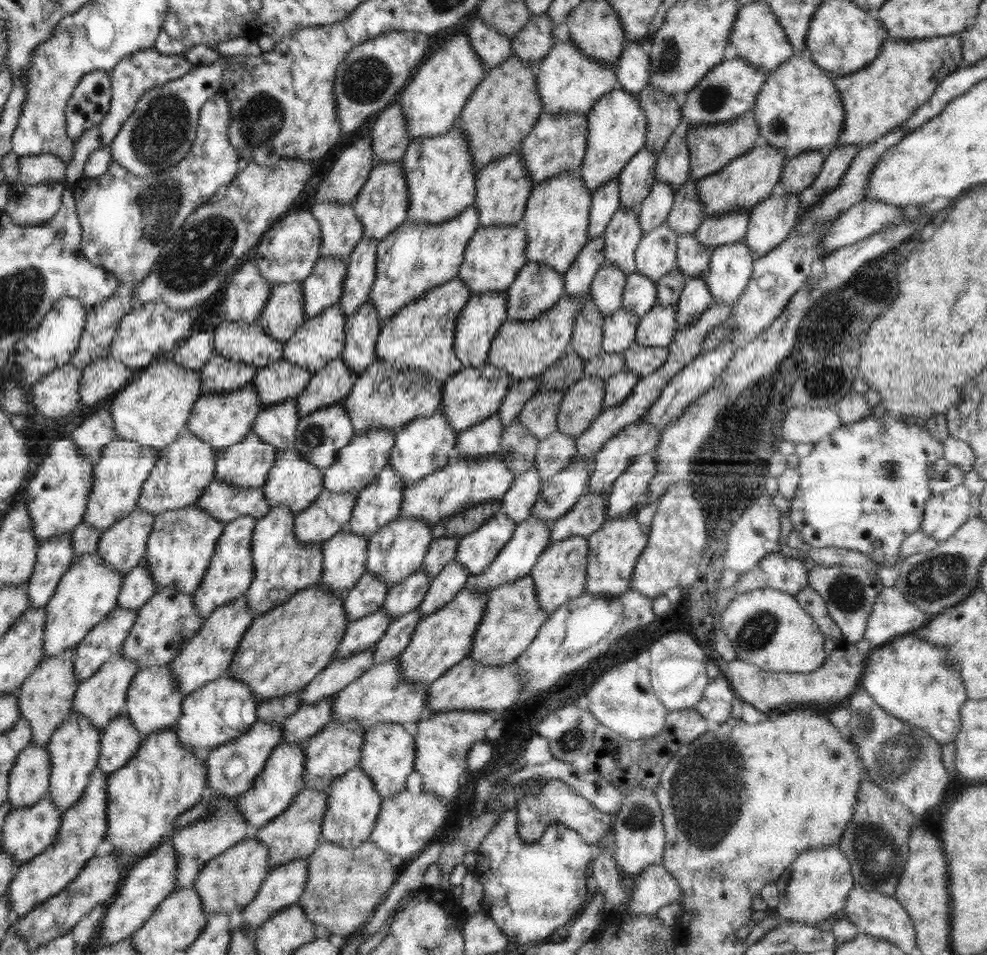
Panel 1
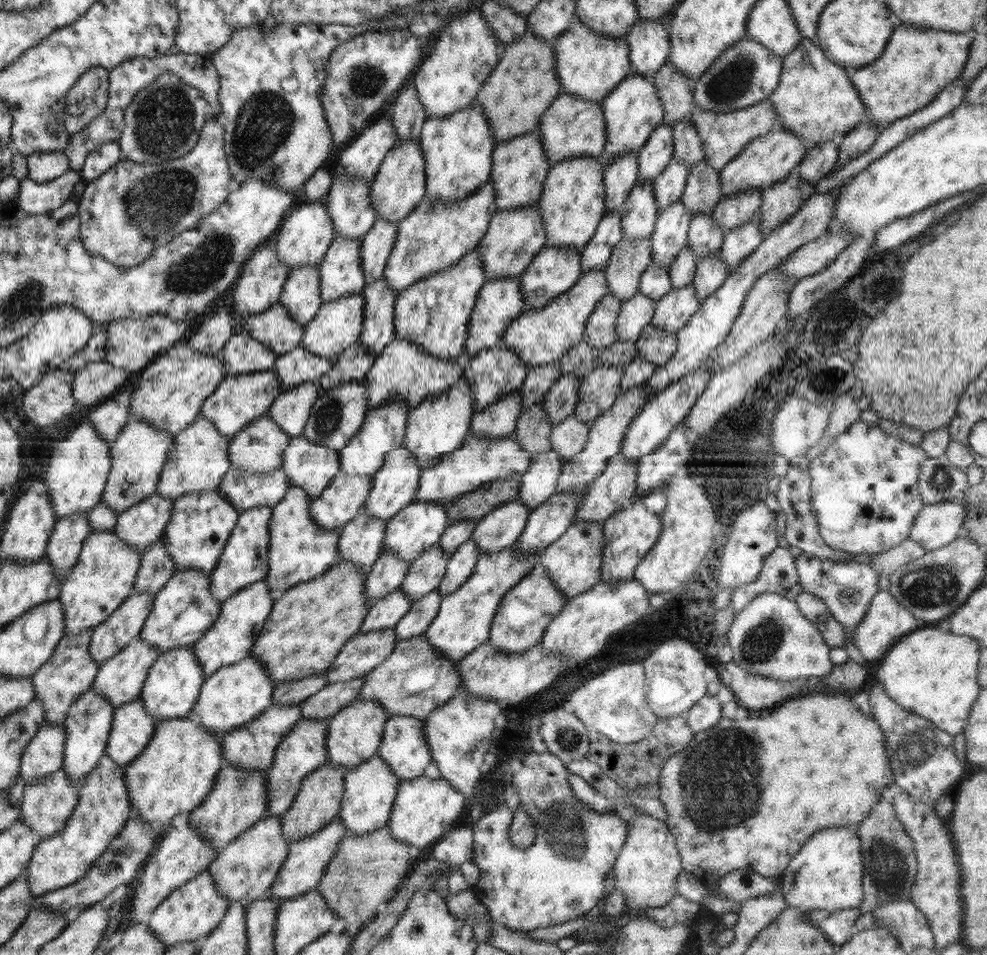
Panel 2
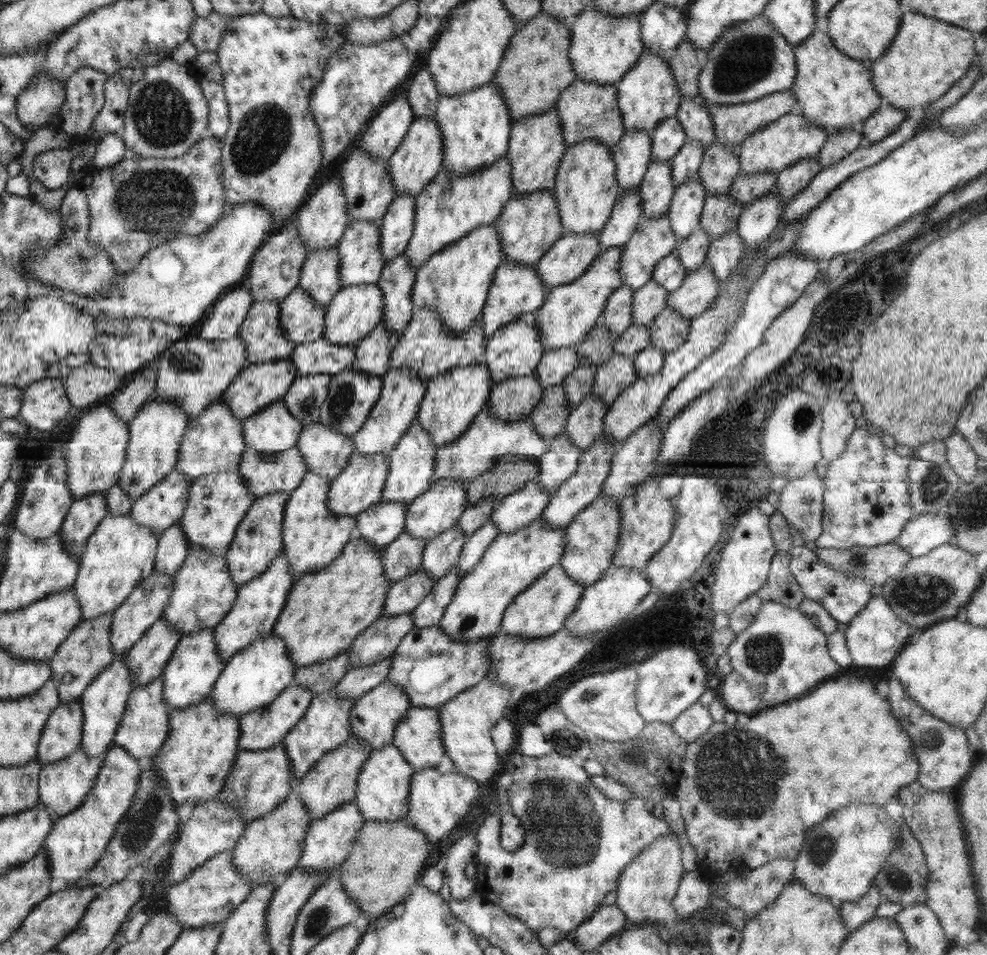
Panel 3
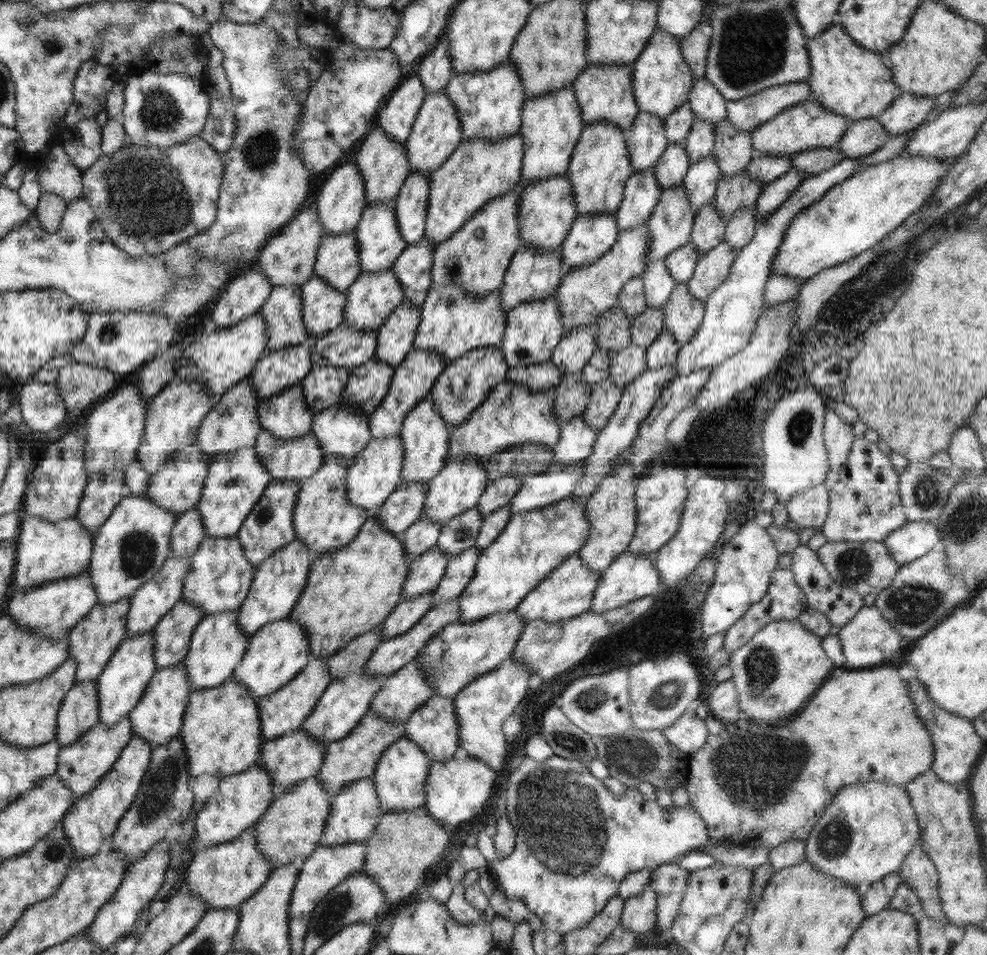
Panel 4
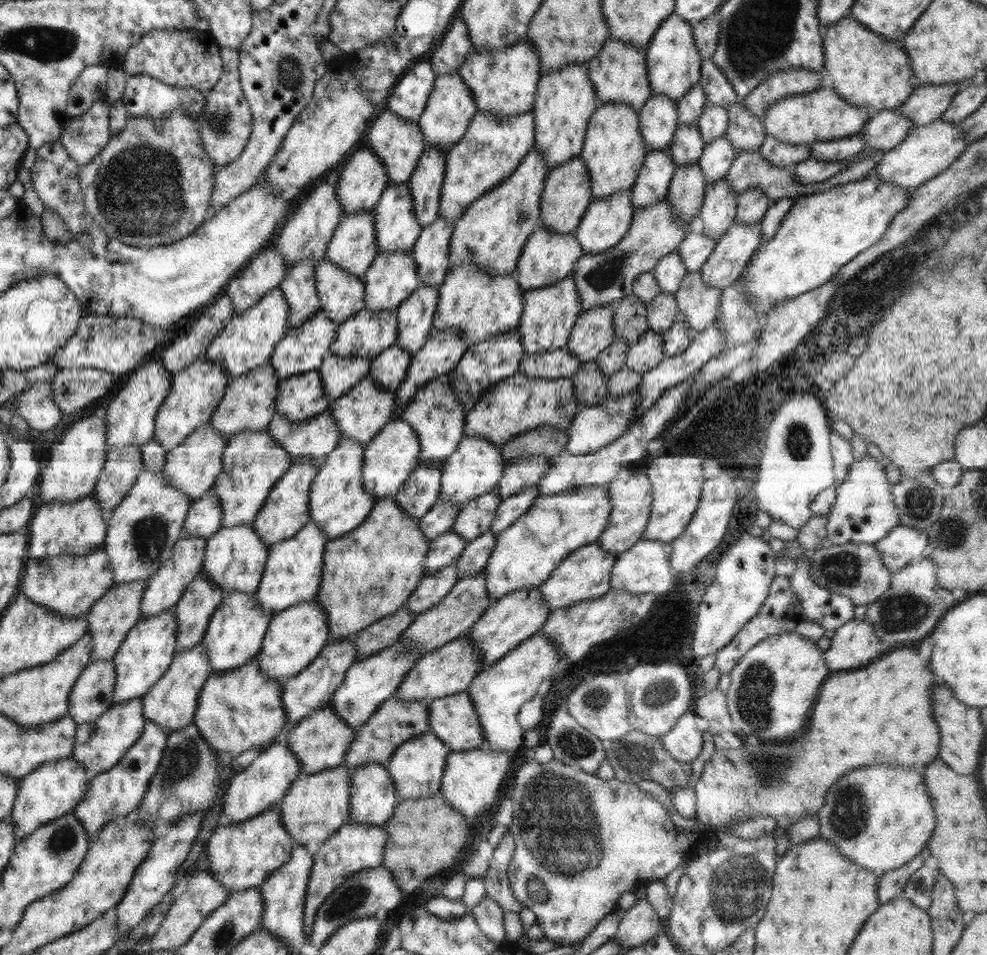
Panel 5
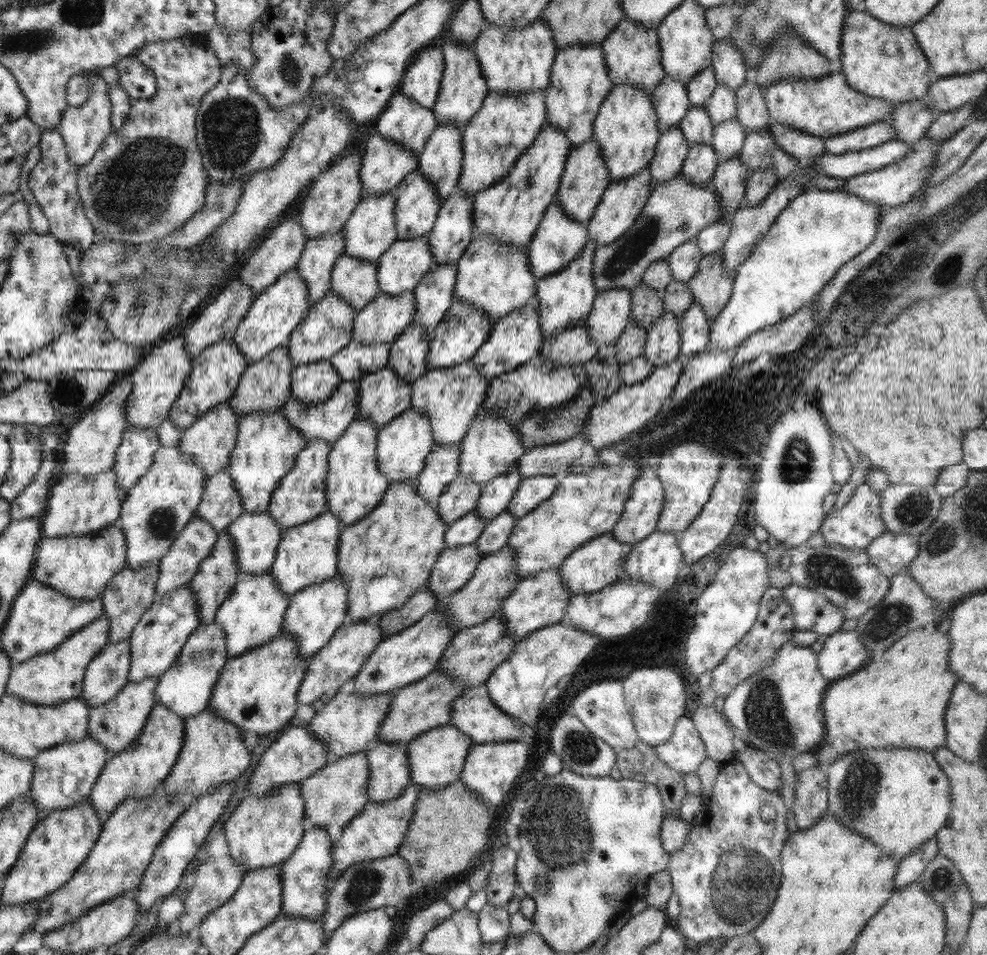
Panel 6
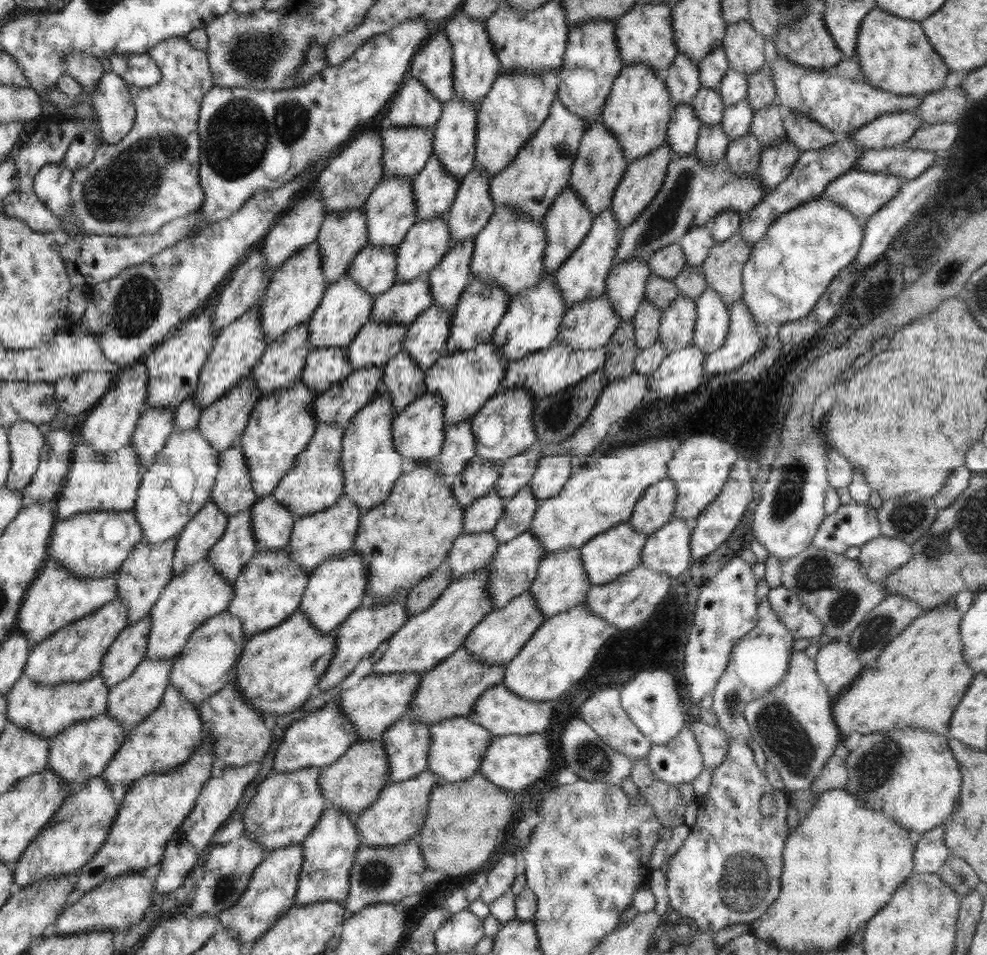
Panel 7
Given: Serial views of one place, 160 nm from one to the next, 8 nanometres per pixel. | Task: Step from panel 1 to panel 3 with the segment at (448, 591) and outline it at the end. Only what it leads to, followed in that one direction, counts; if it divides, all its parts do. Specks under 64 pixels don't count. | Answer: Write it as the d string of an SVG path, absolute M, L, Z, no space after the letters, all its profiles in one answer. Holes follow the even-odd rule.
M490 520L475 530L464 543L460 551L457 566L459 576L464 576L470 572L477 562L480 562L484 551L494 542L494 539L500 534L497 526Z

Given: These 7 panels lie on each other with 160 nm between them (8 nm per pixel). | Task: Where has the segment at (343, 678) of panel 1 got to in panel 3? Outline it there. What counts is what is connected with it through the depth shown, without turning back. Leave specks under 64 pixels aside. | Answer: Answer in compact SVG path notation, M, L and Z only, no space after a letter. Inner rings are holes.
M411 613L380 616L349 646L349 664L368 666L390 657L400 641L415 627Z

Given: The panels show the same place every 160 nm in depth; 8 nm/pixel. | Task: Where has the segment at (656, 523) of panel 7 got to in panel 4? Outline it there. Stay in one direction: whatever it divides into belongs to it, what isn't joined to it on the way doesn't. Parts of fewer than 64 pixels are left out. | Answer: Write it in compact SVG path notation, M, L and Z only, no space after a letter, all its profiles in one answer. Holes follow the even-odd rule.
M610 475L600 482L596 491L585 502L585 517L589 520L588 538L577 552L581 563L592 570L603 572L611 562L627 550L636 530L636 479L624 480Z

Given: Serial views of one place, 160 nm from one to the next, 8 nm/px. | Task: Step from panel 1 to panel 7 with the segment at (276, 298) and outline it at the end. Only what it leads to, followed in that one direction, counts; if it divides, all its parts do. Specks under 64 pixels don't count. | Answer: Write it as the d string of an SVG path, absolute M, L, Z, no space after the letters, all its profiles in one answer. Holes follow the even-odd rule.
M382 176L364 204L368 242L372 246L400 245L411 226L417 223L417 208L413 197L413 178Z

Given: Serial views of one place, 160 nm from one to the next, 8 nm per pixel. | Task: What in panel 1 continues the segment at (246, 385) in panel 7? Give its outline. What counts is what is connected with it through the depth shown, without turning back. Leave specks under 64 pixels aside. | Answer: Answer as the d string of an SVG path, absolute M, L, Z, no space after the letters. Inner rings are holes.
M137 506L126 518L115 522L110 528L101 533L96 552L108 568L113 568L125 575L141 563L145 558L147 540L152 532L152 523L155 516L156 514L144 512Z

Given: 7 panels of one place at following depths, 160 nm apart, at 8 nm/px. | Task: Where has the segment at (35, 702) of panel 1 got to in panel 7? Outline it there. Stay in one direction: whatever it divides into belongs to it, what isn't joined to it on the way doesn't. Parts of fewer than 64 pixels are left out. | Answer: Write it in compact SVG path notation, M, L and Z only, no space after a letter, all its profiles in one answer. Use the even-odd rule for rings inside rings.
M177 536L152 544L144 538L135 544L129 557L117 570L117 598L128 605L127 626L134 625L134 622L142 620L149 614L152 606L160 598L160 593L173 577L172 559L175 555L176 541Z

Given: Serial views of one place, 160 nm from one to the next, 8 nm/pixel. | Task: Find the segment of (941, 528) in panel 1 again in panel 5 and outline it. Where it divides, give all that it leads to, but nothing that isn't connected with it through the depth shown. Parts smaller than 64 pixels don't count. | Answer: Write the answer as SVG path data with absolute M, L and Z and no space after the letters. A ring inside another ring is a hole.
M898 525L874 546L884 566L892 573L914 560L928 556L928 535L922 529Z

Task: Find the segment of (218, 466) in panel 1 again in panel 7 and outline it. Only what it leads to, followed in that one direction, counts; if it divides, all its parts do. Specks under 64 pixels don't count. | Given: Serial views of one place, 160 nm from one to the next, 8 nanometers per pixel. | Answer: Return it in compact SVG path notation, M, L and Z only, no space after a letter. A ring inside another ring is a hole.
M348 347L312 348L300 380L316 393L324 393L334 383L346 379L353 370L348 361Z

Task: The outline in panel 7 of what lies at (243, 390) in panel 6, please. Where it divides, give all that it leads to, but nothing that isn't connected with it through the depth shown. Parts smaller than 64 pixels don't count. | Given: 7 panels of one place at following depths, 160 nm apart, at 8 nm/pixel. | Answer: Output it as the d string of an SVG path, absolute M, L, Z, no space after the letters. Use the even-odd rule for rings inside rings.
M302 323L268 343L260 362L250 375L260 393L270 395L301 379L312 349L308 340L308 327L307 323Z

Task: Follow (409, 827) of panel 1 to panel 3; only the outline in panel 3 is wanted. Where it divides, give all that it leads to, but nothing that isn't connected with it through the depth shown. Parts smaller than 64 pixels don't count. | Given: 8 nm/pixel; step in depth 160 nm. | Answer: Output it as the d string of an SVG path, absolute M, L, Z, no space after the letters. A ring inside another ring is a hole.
M437 767L425 768L418 772L414 771L410 779L408 812L405 819L414 829L424 832L424 835L428 837L428 842L432 843L434 840L440 841L441 838L450 835L450 831L458 824L458 820L462 820L466 812L470 810L470 804L472 804L480 794L479 790L480 784L473 778L468 778L455 771L445 773L444 775L437 770Z

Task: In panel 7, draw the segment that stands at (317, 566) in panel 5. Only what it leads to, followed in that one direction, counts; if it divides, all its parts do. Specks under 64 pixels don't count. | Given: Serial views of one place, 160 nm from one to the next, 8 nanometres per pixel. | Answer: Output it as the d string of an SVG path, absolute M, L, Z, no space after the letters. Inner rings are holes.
M342 496L336 504L320 512L297 517L286 546L289 550L289 557L305 572L311 572L325 560L339 558L341 554L351 552L359 529L361 514L362 510L353 503L352 499Z

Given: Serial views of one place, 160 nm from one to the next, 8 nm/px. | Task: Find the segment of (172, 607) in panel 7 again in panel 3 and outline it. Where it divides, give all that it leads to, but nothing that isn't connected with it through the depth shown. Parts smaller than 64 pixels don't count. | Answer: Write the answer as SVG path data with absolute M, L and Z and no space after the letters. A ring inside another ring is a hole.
M116 654L115 659L100 673L79 696L83 710L83 735L81 747L91 757L100 756L109 746L113 745L115 732L120 726L120 719L124 714L126 701L134 689L133 678L123 654Z

